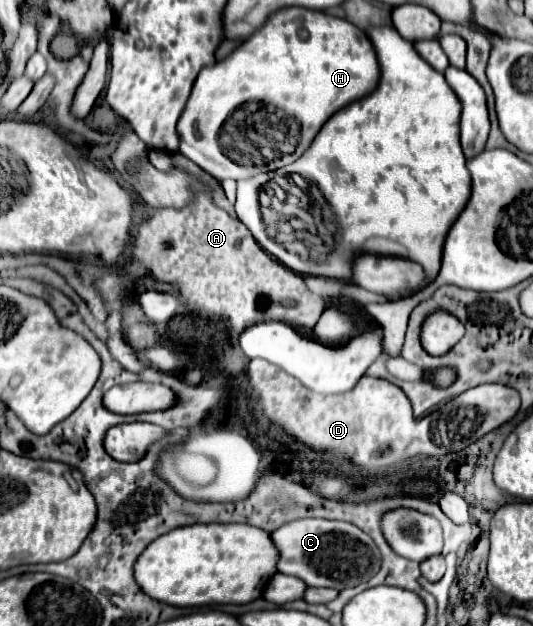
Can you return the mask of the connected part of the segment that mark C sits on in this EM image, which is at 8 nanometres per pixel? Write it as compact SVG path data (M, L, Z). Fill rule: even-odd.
M297 519L271 533L281 557L277 571L299 577L307 587L331 587L343 591L369 581L381 567L381 553L373 539L357 525L329 519Z

